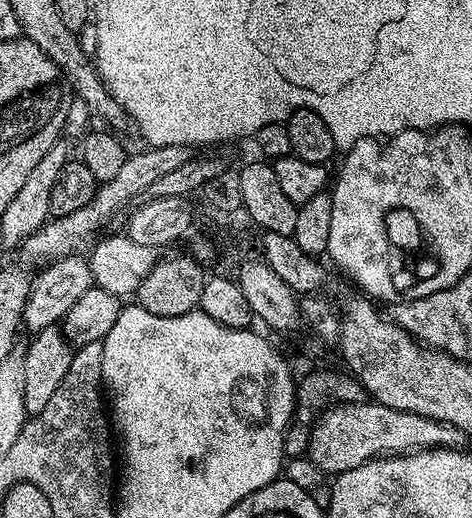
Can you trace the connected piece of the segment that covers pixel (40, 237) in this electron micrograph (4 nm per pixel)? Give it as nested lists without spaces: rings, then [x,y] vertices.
[[[168,144],[167,146],[152,146],[142,148],[139,154],[131,153],[124,160],[120,172],[112,176],[112,180],[101,183],[97,187],[91,202],[84,204],[78,211],[73,211],[71,215],[51,217],[36,232],[32,232],[20,245],[20,252],[26,258],[31,258],[37,264],[49,264],[56,258],[63,258],[65,254],[73,254],[79,249],[78,245],[85,240],[89,234],[94,233],[116,210],[128,202],[133,203],[135,199],[142,195],[144,188],[148,184],[153,184],[164,172],[172,172],[180,168],[192,156],[191,147],[180,144]]]

